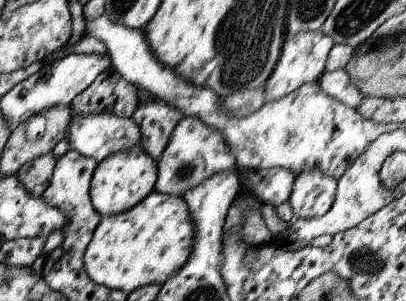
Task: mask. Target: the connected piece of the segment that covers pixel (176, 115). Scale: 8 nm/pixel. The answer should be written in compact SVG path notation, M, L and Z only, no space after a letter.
M158 100L139 105L131 118L141 129L140 145L158 163L172 137L172 131L178 127L178 122L185 116L182 115L182 111Z

